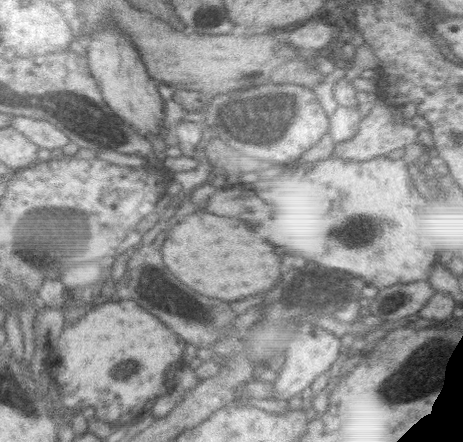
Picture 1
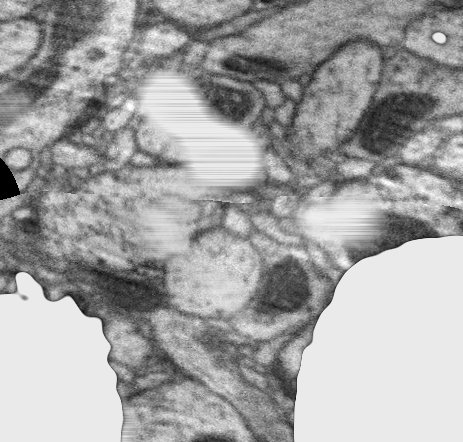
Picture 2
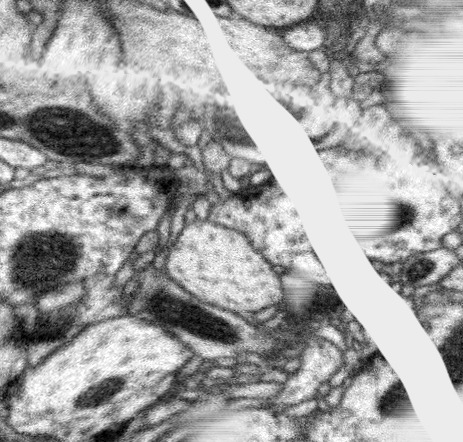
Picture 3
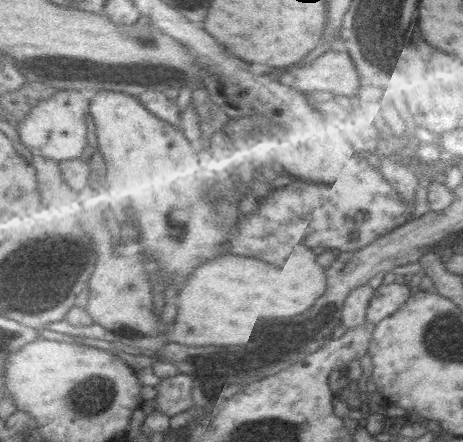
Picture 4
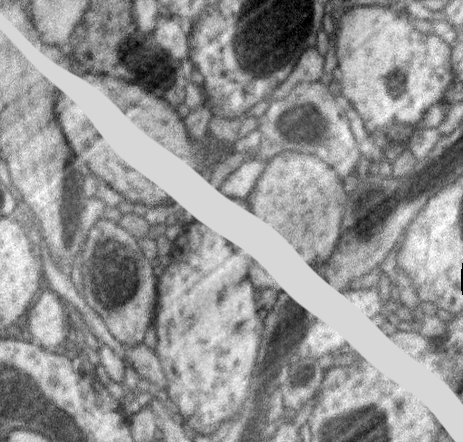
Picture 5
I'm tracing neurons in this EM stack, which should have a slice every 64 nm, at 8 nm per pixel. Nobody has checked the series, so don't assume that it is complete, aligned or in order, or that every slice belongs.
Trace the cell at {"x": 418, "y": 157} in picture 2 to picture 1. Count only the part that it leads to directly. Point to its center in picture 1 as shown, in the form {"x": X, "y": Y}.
{"x": 44, "y": 136}

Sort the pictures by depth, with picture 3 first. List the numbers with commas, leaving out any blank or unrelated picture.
3, 1, 2, 5, 4

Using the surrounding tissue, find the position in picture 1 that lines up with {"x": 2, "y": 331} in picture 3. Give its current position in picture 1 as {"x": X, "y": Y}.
{"x": 31, "y": 299}

